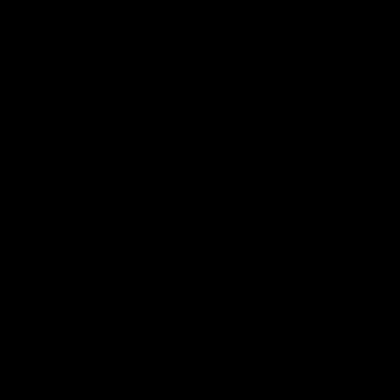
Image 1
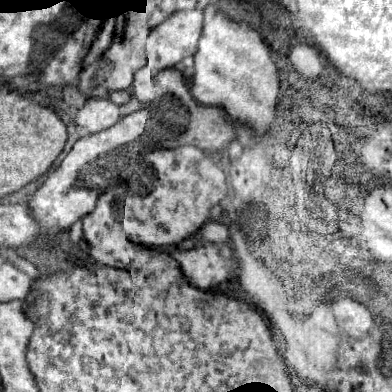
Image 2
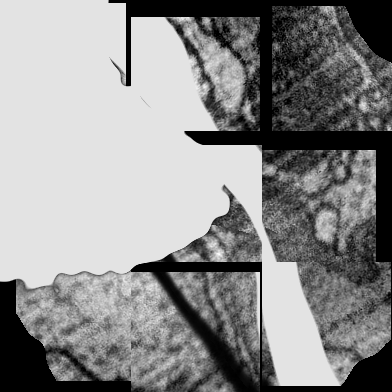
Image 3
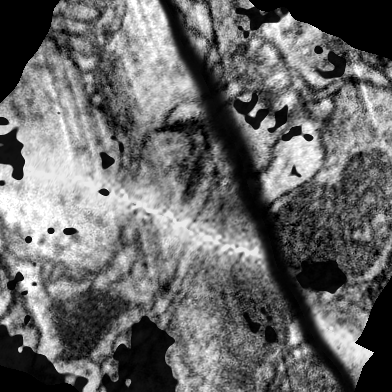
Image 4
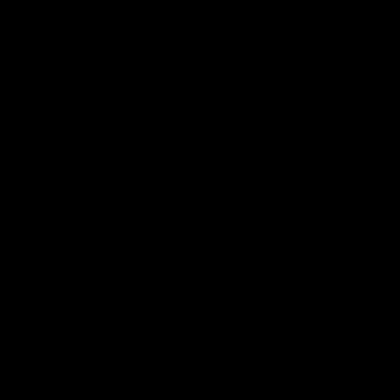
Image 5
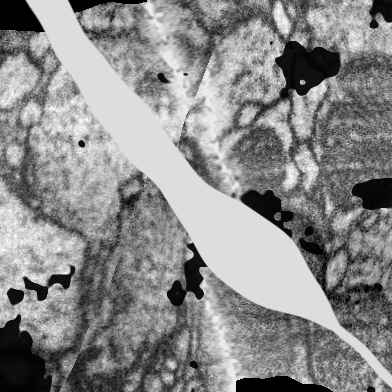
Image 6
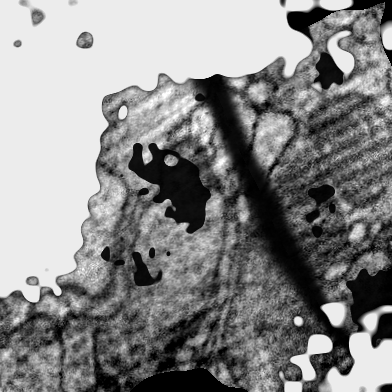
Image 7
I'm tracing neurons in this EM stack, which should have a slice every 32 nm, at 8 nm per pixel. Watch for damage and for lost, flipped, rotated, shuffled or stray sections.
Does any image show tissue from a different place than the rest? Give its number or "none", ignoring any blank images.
2

